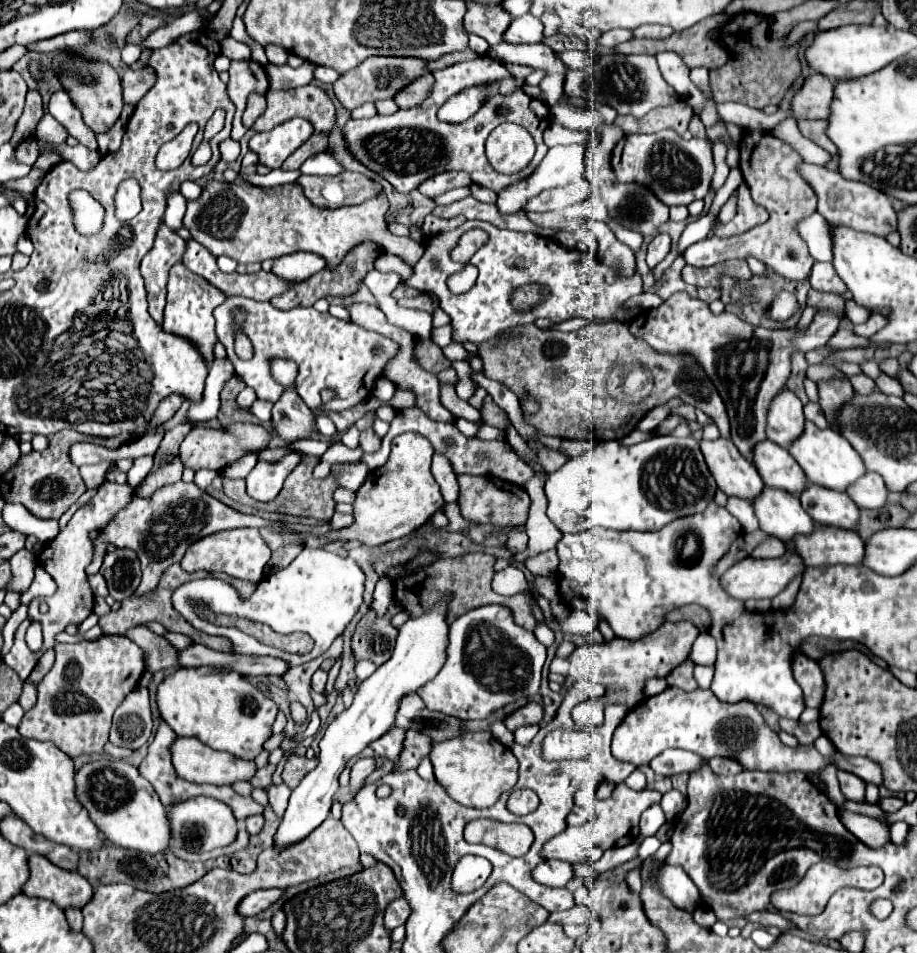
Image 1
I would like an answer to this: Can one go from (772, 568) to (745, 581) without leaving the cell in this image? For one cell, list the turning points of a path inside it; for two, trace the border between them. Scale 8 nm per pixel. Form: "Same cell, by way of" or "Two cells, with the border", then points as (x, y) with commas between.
Same cell, by way of (758, 570)

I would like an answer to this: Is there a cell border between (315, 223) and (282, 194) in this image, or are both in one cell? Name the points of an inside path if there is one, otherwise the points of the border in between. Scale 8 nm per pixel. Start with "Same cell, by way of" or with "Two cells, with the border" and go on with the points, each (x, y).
Same cell, by way of (295, 215)

